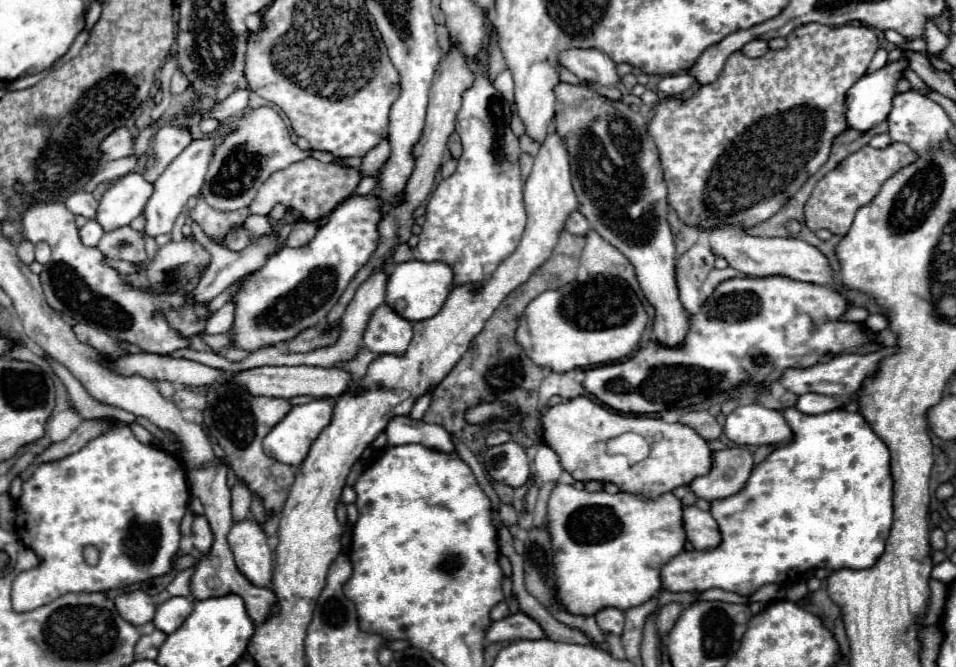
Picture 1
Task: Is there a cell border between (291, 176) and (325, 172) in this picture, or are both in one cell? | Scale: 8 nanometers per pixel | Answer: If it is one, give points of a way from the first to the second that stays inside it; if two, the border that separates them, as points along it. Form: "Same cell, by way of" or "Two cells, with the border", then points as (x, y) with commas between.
Same cell, by way of (318, 172)

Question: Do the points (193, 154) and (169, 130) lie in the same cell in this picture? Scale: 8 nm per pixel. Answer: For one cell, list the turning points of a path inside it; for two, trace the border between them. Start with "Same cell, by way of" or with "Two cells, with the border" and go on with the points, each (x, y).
Two cells, with the border (153, 184), (166, 170), (166, 167), (169, 167), (170, 163), (173, 163), (174, 159), (177, 159), (178, 155), (193, 140)

